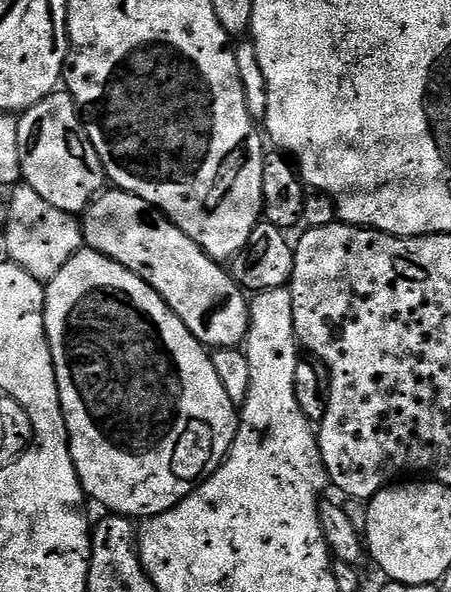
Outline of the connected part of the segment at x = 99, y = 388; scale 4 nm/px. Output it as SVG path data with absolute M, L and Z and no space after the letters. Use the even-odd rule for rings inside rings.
M83 249L75 253L75 257L71 257L71 261L67 261L67 265L63 265L63 269L59 269L56 277L45 287L45 332L49 338L61 408L69 434L69 452L81 488L92 502L94 499L106 507L106 512L124 515L134 521L152 519L154 515L167 513L182 503L202 481L210 479L221 468L237 435L238 408L231 397L227 397L227 389L223 389L223 381L219 381L219 373L215 373L212 354L205 344L197 340L187 325L183 325L181 318L166 305L159 293L155 293L155 289L151 289L151 285L147 285L147 281L98 251Z

